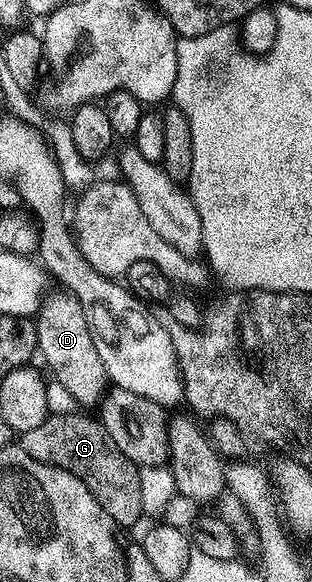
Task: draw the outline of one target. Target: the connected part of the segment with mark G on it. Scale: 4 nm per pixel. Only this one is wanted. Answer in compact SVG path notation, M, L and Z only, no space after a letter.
M85 412L49 414L33 430L20 435L19 445L31 458L82 478L91 487L95 498L105 505L112 521L121 528L128 527L144 515L139 466L119 450L118 443L114 442L99 418L82 413Z

